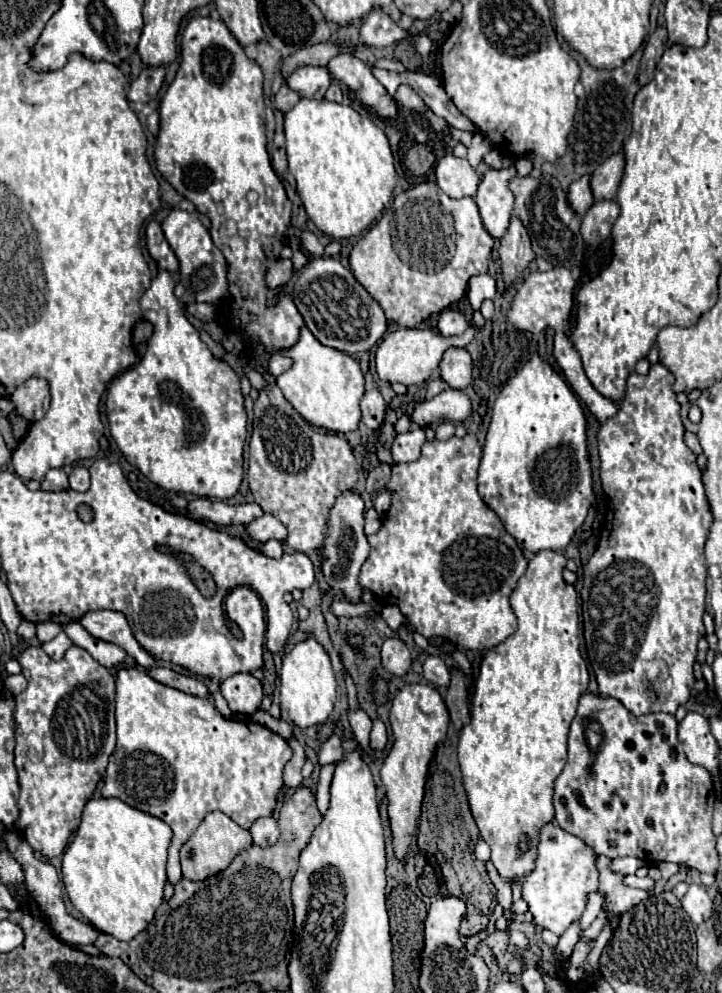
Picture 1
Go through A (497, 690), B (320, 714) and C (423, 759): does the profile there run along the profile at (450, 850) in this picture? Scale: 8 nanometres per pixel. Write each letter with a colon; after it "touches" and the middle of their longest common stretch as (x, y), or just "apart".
A: touches (460, 770)
B: apart
C: touches (432, 760)

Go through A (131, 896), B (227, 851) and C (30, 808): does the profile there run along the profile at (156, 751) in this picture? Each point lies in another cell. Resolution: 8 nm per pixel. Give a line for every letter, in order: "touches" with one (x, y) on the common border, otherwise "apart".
A: touches (155, 816)
B: touches (199, 825)
C: touches (116, 728)

